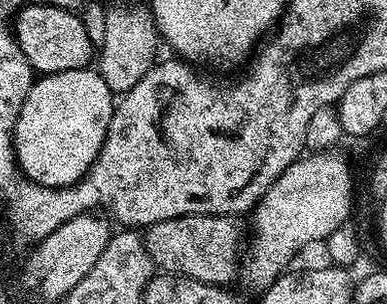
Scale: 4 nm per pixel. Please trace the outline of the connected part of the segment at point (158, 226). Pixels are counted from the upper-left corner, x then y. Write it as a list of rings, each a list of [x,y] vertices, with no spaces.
[[[181,216],[156,222],[145,229],[144,239],[150,260],[155,269],[172,276],[187,276],[196,282],[229,285],[235,279],[240,263],[240,249],[244,244],[244,232],[238,229],[239,221],[233,216]]]

